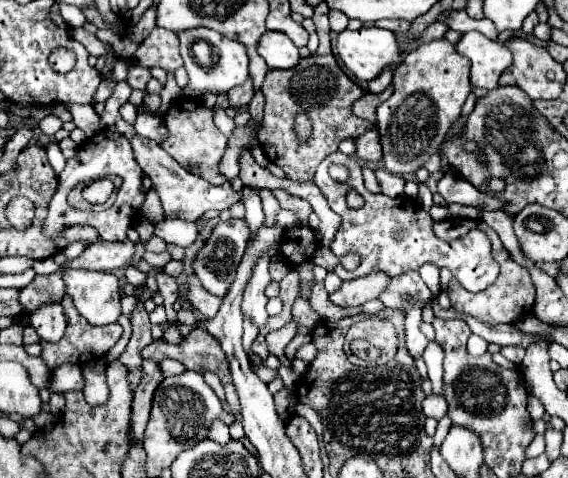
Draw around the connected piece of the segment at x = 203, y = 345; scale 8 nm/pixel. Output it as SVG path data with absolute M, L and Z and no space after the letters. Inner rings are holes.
M195 327L185 339L181 345L167 345L163 343L161 339L153 341L149 347L145 347L141 351L141 355L145 359L155 359L155 361L163 361L163 359L177 359L181 361L189 371L197 371L197 373L203 373L203 371L211 371L215 373L223 387L225 387L225 401L227 401L227 413L231 415L239 415L239 399L237 399L237 391L235 391L235 385L231 381L231 371L229 371L229 365L227 365L227 357L223 357L223 349L219 345L219 341L215 341L215 337L211 337L209 331L205 331L203 327Z

